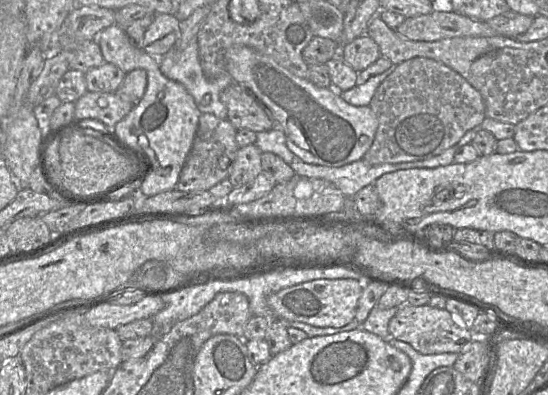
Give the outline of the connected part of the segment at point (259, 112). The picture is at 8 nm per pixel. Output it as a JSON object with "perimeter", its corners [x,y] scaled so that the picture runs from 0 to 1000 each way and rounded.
{"perimeter":[[[425,208],[401,235],[401,253],[414,276],[414,304],[434,327],[465,337],[500,324],[491,278],[451,223]]]}

